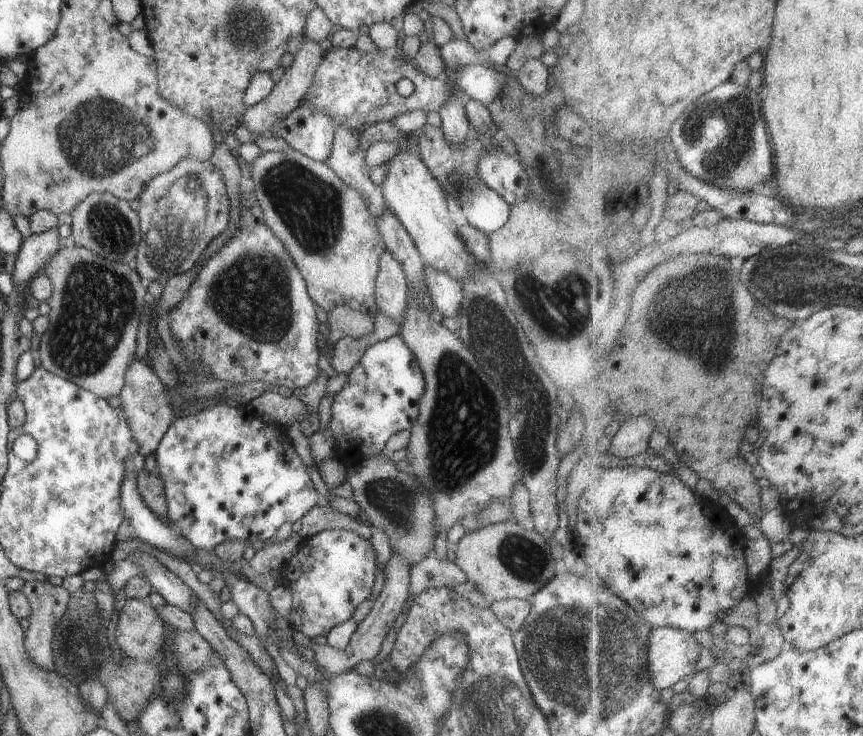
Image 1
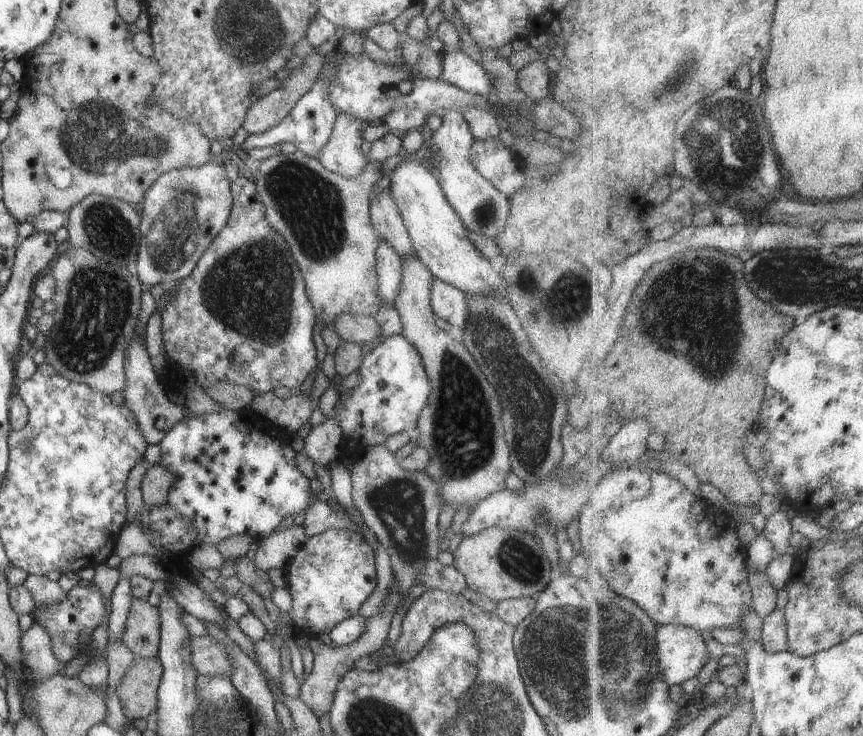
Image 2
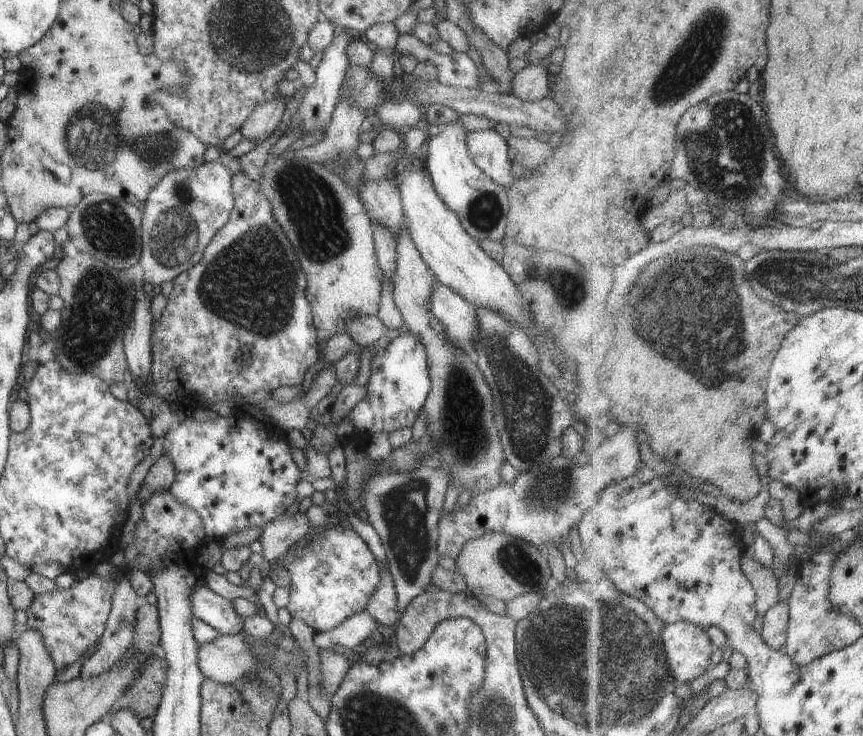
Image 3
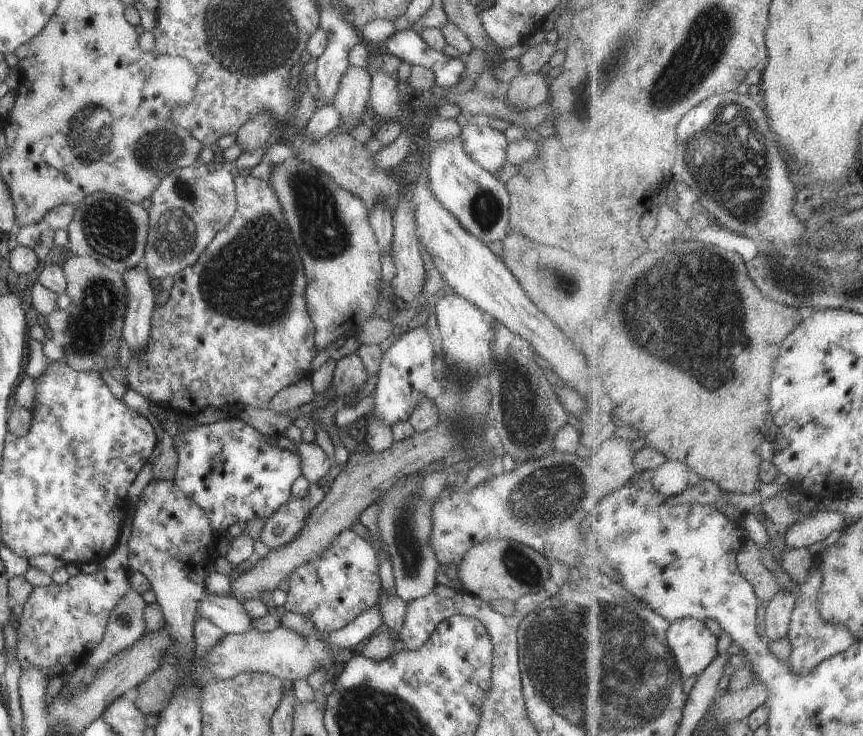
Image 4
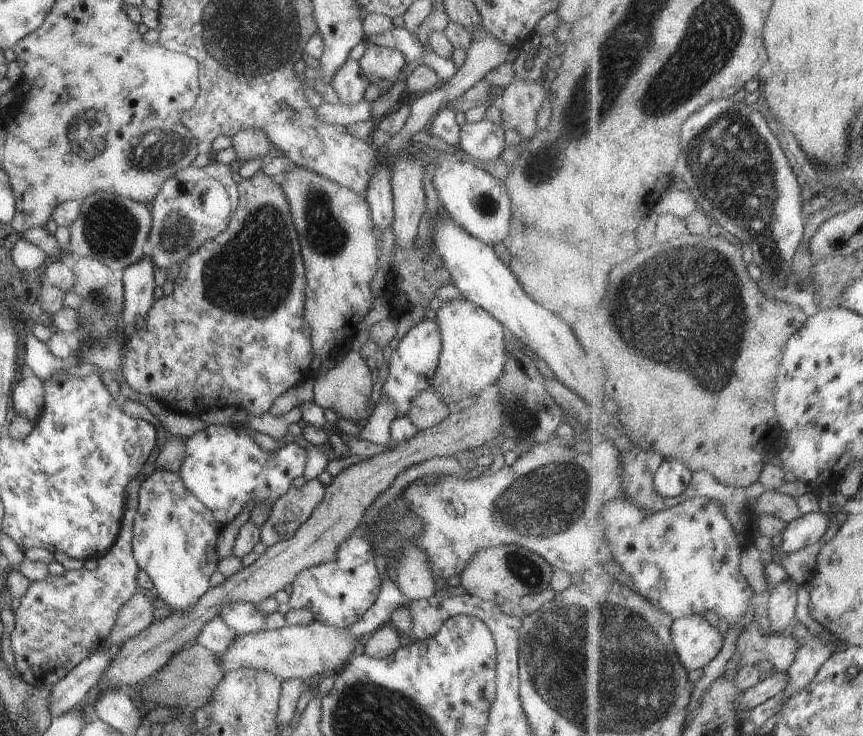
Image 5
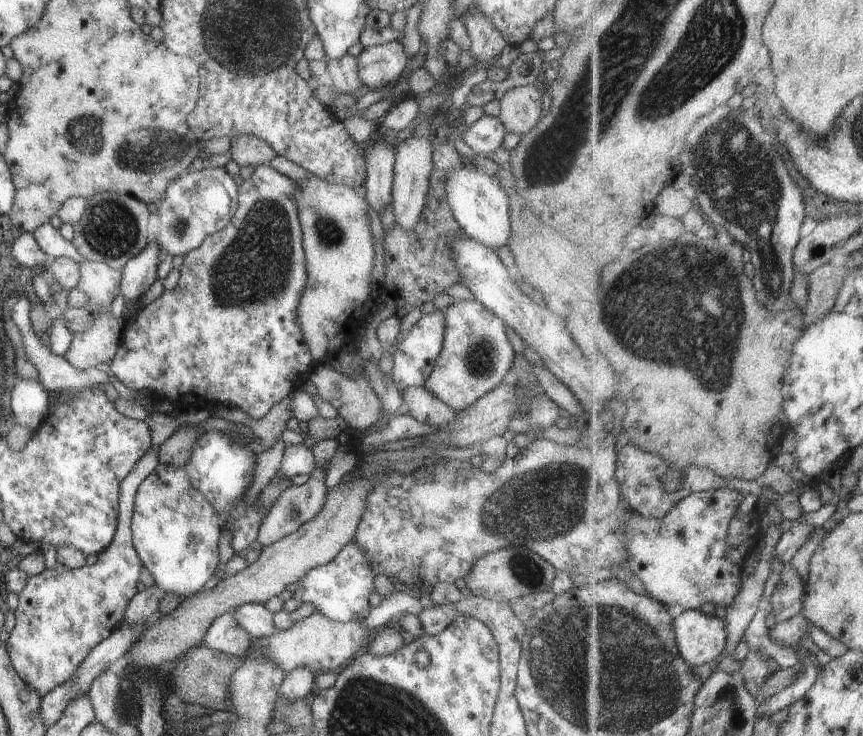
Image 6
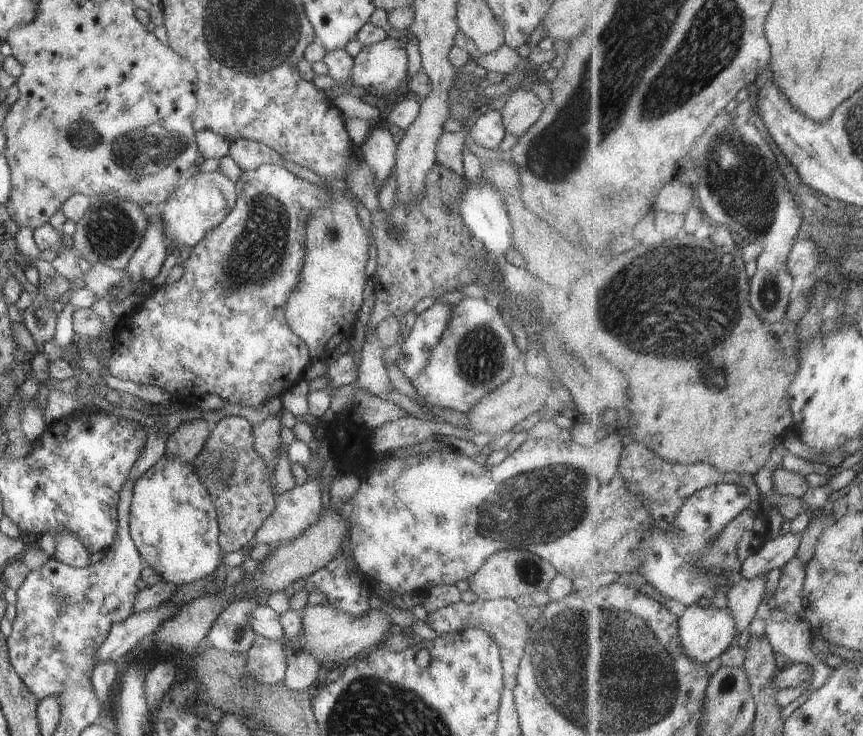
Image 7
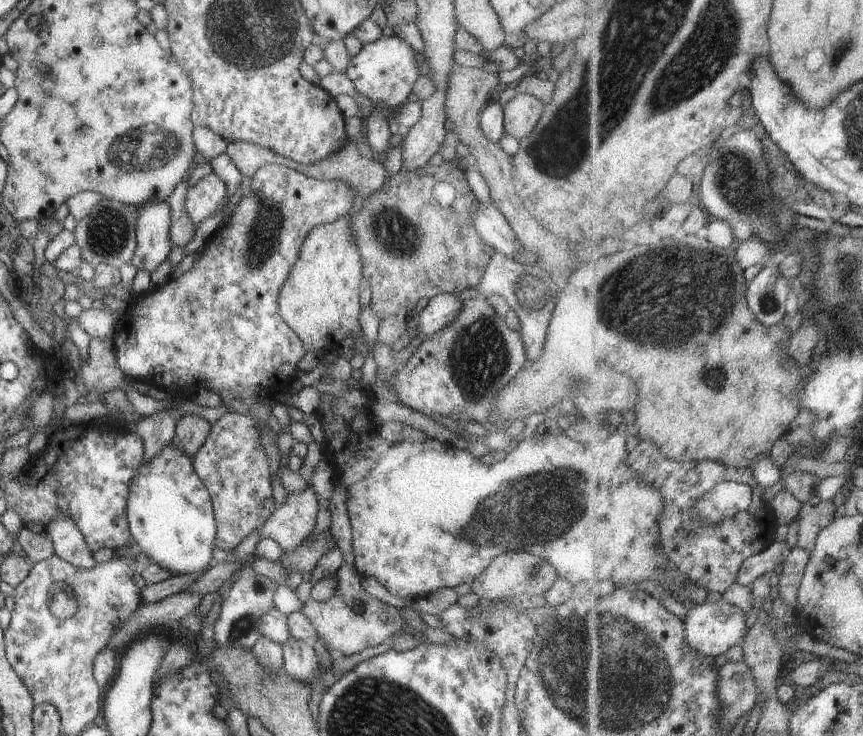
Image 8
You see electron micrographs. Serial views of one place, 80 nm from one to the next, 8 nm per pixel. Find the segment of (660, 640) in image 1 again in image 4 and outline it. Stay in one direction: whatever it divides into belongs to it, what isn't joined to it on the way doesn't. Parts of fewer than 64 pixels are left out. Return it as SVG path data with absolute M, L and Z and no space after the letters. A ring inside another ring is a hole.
M687 618L671 623L667 638L674 664L679 668L683 680L690 676L699 678L717 657L717 644L719 644L717 636L701 620Z

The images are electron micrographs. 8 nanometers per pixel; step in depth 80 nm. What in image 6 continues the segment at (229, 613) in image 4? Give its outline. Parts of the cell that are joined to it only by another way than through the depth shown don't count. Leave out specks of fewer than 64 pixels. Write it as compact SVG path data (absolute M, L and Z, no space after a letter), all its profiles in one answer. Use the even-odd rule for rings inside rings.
M241 604L230 611L233 612L235 624L250 636L269 636L276 630L271 622L272 613L263 604Z

